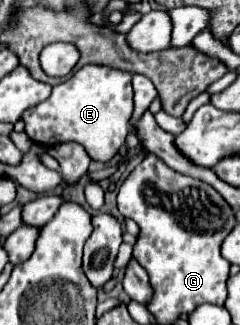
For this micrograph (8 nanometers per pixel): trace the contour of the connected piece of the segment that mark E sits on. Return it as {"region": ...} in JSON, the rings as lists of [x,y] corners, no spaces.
{"region":[[[85,65],[75,71],[65,83],[53,87],[47,101],[29,107],[21,121],[25,123],[25,133],[29,139],[45,149],[59,143],[75,141],[83,145],[93,161],[109,163],[127,139],[127,121],[133,109],[133,89],[131,73],[117,71],[111,67]]]}

